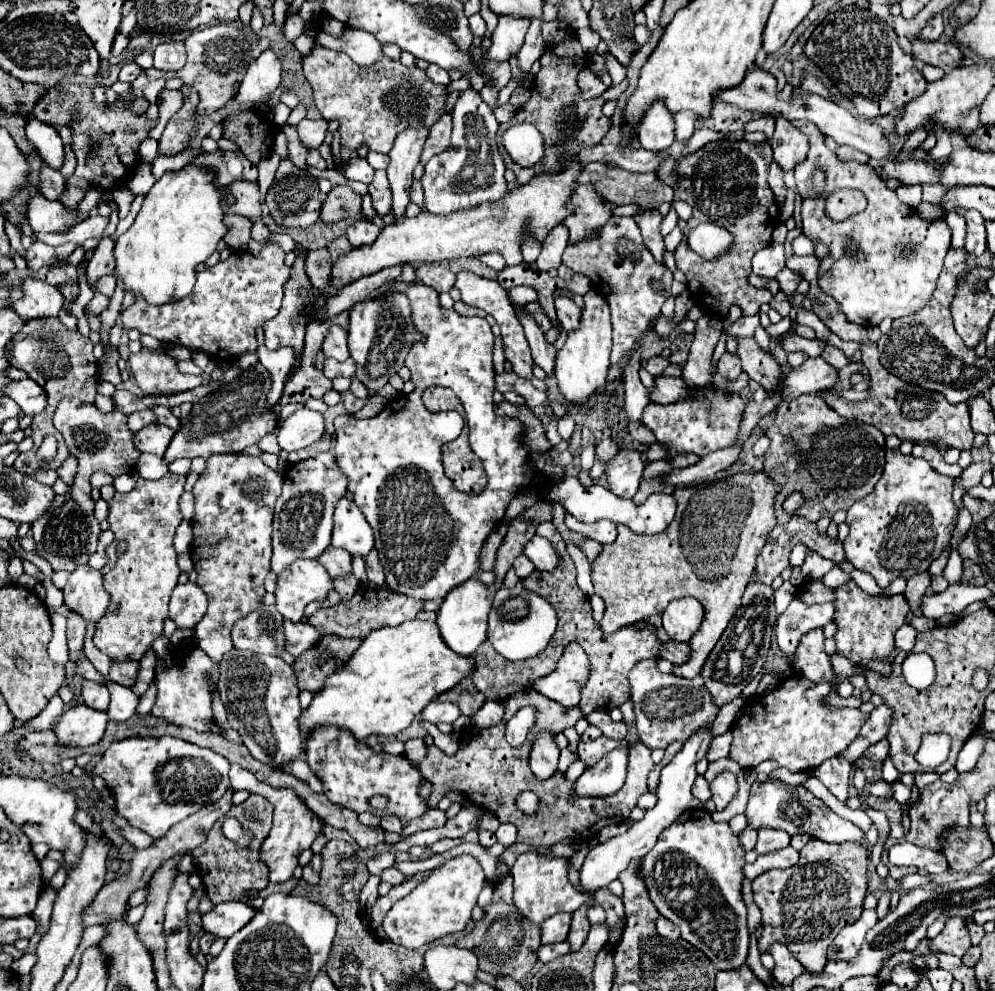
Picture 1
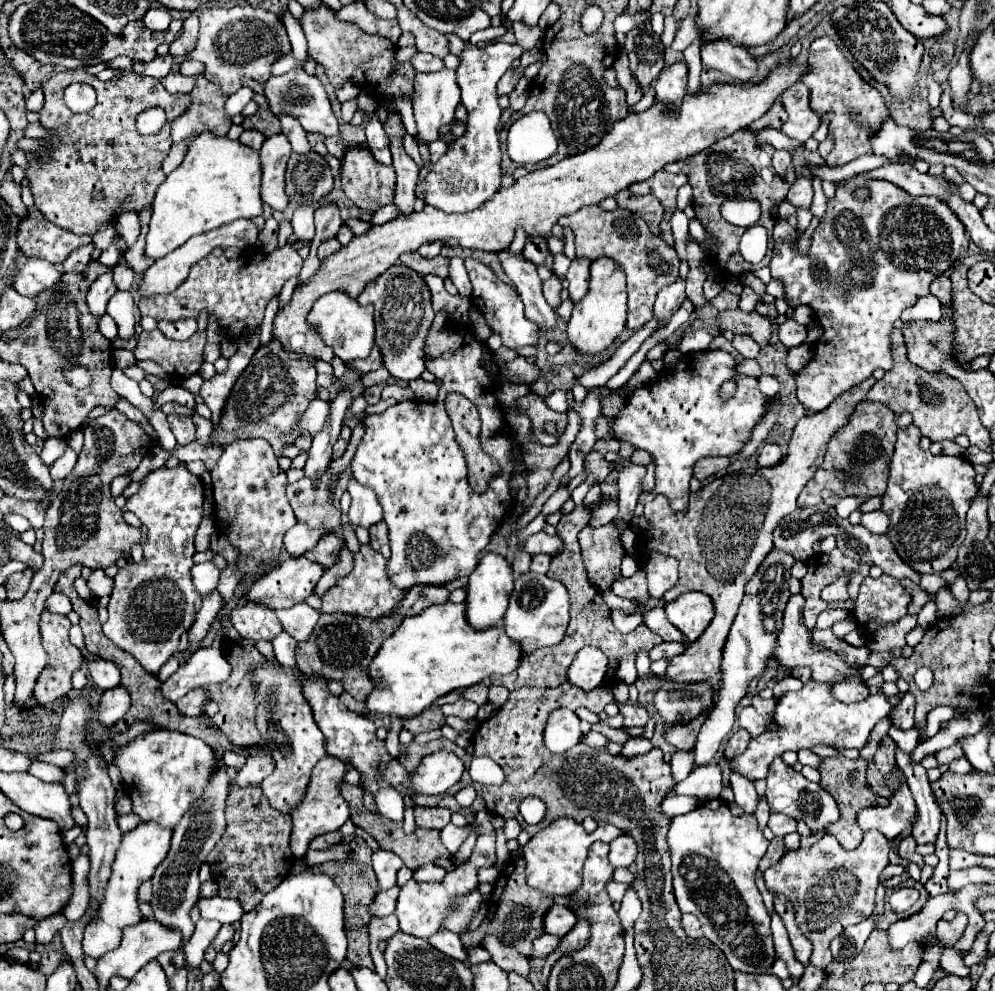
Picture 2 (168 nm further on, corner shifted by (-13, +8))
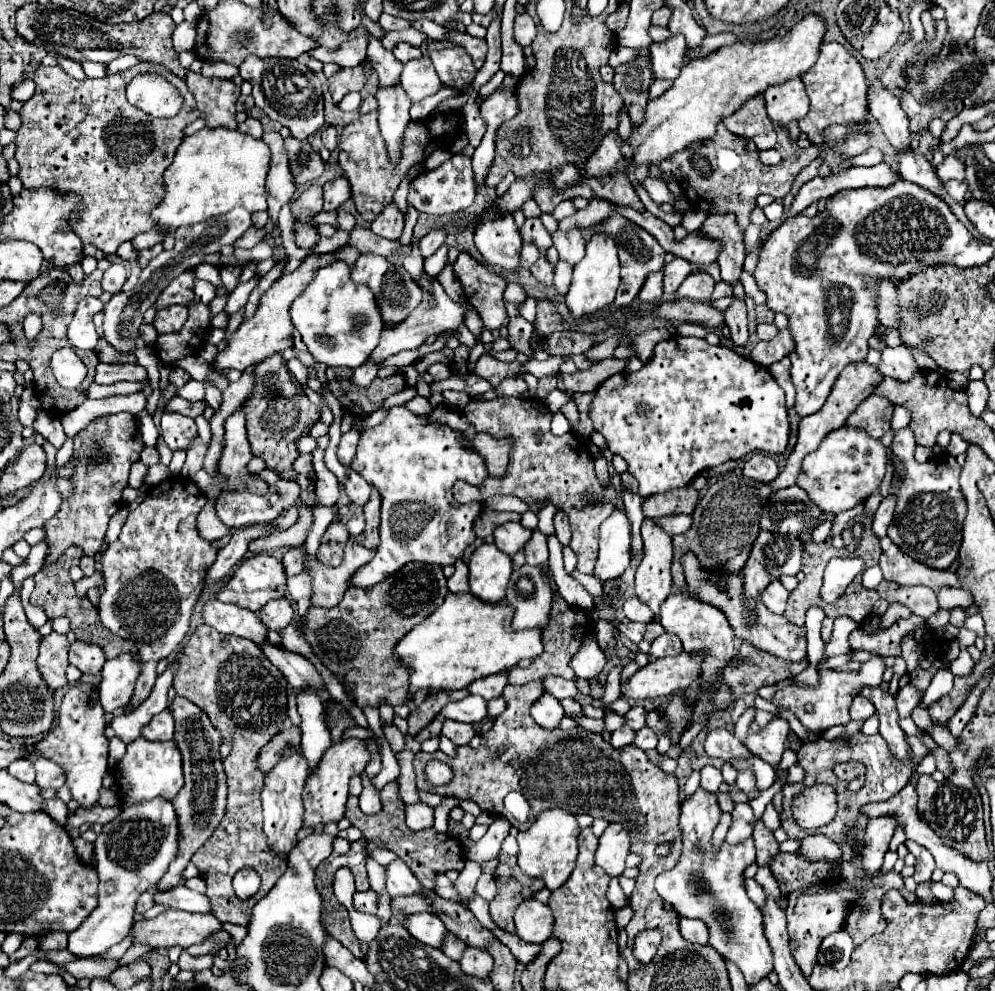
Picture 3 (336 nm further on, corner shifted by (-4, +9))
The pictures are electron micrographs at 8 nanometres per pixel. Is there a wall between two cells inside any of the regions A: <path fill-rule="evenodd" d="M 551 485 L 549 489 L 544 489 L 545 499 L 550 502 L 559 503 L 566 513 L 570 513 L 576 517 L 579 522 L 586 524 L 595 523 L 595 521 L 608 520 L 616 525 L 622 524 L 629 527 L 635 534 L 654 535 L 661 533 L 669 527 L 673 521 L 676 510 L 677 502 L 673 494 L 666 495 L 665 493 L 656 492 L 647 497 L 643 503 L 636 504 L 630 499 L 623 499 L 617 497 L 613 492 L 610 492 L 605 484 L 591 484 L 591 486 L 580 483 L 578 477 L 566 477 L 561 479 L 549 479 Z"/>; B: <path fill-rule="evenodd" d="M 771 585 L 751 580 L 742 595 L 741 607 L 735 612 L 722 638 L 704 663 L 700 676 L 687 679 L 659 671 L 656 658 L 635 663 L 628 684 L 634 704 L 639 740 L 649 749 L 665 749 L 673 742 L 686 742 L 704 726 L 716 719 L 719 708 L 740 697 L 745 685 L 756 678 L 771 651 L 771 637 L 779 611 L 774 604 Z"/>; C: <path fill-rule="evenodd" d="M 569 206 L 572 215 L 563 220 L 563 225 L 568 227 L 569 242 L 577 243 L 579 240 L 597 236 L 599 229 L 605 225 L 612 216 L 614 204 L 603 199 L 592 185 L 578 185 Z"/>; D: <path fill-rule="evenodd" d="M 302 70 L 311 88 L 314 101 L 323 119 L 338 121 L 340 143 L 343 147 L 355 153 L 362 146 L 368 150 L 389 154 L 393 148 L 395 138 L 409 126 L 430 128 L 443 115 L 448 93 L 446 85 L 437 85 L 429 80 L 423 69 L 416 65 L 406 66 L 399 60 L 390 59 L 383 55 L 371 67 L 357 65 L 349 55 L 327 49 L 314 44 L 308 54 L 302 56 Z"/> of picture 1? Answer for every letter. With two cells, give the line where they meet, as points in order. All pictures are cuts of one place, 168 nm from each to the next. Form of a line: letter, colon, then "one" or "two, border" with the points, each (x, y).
A: one
B: two, border (700, 675), (704, 686), (710, 692), (710, 696), (718, 708)
C: one
D: one

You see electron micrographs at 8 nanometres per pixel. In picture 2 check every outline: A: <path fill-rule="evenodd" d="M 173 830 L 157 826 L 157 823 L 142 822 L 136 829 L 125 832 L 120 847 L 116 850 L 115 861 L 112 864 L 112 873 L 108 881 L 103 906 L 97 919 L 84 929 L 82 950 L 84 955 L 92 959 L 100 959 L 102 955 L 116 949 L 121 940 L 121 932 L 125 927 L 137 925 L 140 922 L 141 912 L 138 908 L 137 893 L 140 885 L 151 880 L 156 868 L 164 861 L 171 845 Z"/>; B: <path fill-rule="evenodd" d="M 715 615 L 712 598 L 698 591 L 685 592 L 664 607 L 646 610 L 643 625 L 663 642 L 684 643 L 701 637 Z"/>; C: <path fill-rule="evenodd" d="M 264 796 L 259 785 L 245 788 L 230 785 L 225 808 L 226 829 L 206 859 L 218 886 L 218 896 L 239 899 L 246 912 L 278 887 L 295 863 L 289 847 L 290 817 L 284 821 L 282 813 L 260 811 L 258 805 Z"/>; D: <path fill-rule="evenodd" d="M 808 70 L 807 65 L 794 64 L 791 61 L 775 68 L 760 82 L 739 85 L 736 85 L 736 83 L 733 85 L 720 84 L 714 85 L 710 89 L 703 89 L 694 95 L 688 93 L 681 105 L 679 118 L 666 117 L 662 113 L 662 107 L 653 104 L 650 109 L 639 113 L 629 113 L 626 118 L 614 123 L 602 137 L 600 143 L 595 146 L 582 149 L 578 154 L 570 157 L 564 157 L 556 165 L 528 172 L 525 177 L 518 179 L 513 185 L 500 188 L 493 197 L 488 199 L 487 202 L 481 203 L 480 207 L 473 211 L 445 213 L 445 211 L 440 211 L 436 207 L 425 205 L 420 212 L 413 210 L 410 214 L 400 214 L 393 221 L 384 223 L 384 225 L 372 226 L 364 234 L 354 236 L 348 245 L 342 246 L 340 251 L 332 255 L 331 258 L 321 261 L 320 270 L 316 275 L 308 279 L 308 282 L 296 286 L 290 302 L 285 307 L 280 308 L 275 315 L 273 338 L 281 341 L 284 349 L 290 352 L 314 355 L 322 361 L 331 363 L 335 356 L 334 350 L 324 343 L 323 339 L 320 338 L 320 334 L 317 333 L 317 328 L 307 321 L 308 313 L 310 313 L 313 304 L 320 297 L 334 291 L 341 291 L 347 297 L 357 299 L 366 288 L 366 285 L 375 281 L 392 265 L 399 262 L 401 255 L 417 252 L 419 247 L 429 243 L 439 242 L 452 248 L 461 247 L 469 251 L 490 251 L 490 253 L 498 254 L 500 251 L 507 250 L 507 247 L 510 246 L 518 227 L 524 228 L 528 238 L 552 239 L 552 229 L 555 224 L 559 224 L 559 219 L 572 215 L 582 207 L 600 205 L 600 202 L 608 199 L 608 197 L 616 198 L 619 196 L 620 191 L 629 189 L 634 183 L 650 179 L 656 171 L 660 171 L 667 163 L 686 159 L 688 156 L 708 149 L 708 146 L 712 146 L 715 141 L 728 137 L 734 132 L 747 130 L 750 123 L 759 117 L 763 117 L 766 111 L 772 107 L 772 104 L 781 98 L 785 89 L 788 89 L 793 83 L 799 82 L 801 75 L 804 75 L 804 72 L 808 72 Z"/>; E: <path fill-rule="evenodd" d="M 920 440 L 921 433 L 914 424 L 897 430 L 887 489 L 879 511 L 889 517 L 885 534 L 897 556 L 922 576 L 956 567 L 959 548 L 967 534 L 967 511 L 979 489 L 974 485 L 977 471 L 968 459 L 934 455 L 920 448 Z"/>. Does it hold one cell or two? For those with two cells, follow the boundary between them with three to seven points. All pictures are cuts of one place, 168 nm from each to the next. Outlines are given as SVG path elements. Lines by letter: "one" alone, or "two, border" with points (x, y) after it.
A: one
B: two, border (663, 607), (667, 618), (683, 634), (685, 639)
C: one
D: one
E: one

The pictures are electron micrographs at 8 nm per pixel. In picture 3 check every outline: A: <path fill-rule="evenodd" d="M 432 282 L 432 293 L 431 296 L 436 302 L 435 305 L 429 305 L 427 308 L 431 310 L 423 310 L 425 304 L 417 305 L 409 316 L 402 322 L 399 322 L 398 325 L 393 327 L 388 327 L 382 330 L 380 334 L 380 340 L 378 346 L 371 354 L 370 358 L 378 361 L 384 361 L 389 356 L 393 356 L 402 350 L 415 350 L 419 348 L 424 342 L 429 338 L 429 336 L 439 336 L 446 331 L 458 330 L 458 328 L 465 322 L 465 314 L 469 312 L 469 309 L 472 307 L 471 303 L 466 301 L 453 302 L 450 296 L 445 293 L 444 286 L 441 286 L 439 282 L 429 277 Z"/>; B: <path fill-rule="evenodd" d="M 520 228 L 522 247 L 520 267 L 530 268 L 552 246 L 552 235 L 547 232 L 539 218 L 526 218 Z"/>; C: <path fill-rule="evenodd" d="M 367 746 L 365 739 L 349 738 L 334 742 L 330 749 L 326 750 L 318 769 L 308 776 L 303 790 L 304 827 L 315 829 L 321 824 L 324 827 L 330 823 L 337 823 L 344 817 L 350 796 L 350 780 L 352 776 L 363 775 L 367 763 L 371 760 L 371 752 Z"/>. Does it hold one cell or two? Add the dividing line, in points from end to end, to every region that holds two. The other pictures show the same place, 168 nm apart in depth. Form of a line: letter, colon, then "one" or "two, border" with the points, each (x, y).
A: one
B: two, border (522, 241), (530, 241), (542, 254)
C: one

